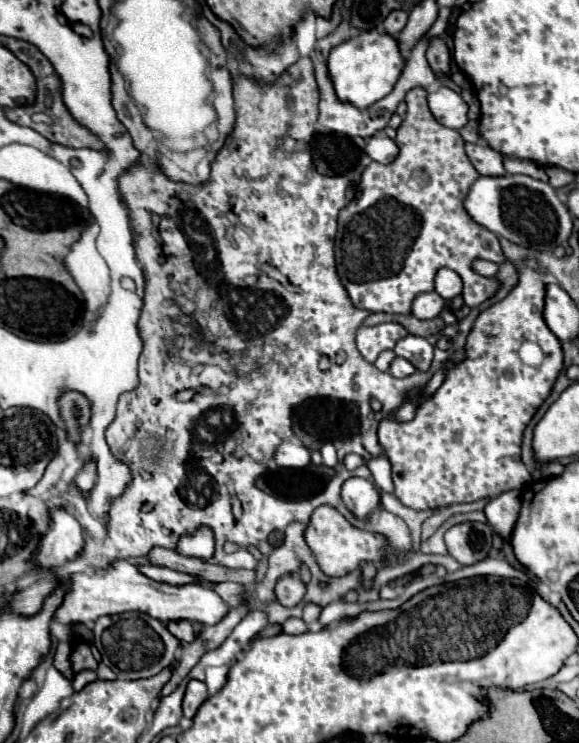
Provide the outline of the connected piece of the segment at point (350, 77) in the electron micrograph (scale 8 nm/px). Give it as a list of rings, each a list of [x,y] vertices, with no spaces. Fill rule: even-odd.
[[[361,32],[359,36],[335,46],[329,54],[327,70],[335,84],[337,96],[343,102],[351,102],[357,108],[369,108],[373,102],[381,100],[397,84],[405,68],[405,58],[399,52],[399,42],[387,32]]]

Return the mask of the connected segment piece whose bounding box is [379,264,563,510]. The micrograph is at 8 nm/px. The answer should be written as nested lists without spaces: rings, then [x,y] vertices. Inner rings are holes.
[[[527,264],[521,268],[519,284],[509,292],[509,296],[475,320],[473,330],[467,336],[465,352],[467,358],[449,368],[441,388],[427,398],[415,412],[411,422],[395,422],[387,418],[379,426],[379,442],[385,448],[387,458],[393,466],[393,484],[395,498],[413,510],[445,508],[457,502],[475,502],[481,498],[495,498],[507,490],[521,490],[531,484],[531,474],[521,462],[521,440],[523,430],[531,422],[537,408],[549,396],[551,388],[563,368],[563,351],[560,340],[548,328],[543,314],[545,300],[545,282],[541,272],[531,270]],[[523,340],[533,340],[541,344],[545,360],[541,366],[533,368],[519,360],[519,348]],[[459,384],[467,384],[467,390],[461,390]]]

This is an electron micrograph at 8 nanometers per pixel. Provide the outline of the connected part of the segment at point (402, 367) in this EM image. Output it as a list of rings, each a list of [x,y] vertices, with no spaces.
[[[395,358],[395,360],[391,362],[389,372],[391,372],[395,378],[407,378],[407,376],[411,376],[411,374],[415,372],[415,366],[413,366],[411,362],[407,362],[405,358]]]

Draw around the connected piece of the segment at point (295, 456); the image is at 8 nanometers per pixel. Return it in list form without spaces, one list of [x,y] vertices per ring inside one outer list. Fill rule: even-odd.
[[[283,442],[275,450],[275,462],[281,468],[295,468],[301,470],[311,464],[311,454],[303,444],[293,444],[293,442]]]

